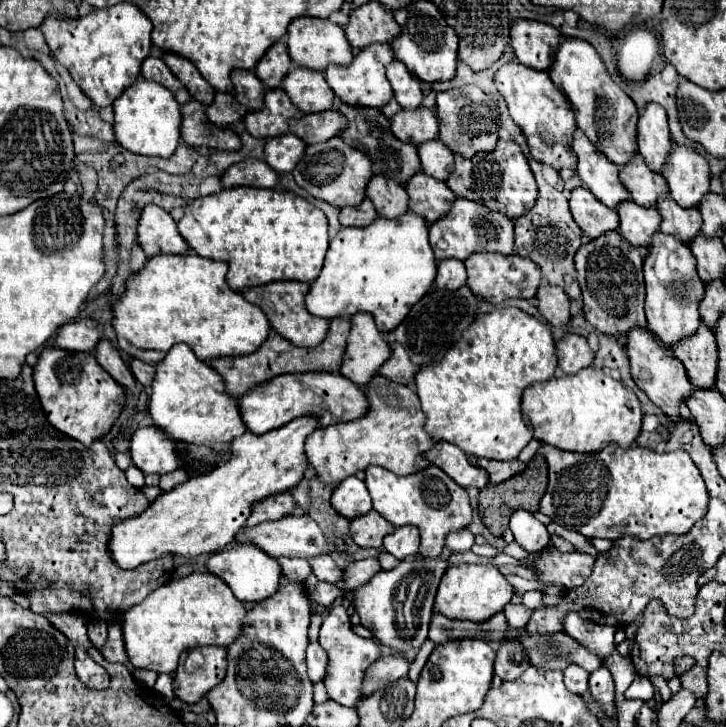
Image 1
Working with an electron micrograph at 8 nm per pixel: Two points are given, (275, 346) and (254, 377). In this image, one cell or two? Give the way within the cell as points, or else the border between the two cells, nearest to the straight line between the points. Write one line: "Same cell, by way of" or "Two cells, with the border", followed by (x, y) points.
Same cell, by way of (265, 349)

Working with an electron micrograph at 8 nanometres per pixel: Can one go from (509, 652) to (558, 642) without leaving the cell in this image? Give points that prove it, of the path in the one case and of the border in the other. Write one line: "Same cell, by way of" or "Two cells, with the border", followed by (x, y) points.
Two cells, with the border (511, 639), (514, 642), (521, 644), (521, 647), (523, 647), (525, 653), (527, 654), (530, 666)

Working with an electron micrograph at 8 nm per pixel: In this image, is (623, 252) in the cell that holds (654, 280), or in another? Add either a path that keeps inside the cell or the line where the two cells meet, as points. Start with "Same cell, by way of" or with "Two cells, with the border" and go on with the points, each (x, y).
Two cells, with the border (646, 327), (647, 318), (644, 308), (646, 299), (646, 287), (644, 284), (643, 261), (645, 260), (645, 257), (648, 253), (647, 247)

